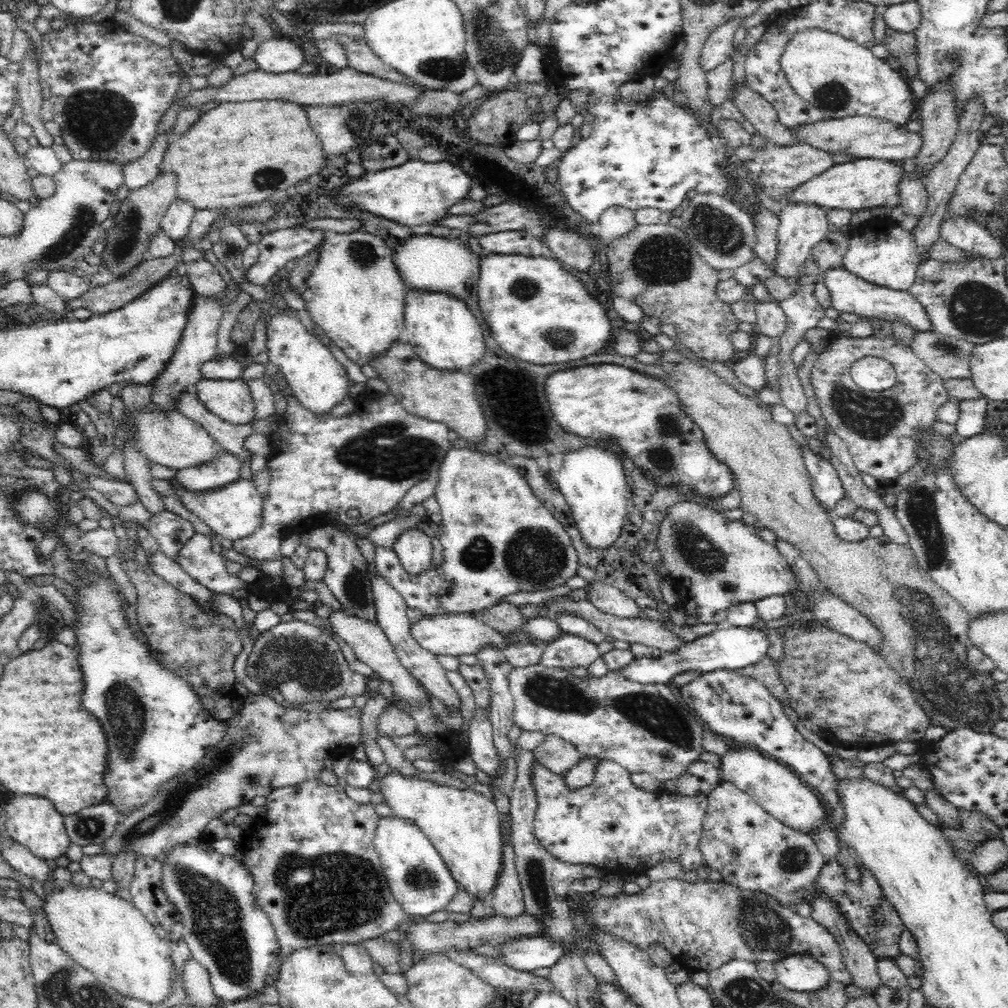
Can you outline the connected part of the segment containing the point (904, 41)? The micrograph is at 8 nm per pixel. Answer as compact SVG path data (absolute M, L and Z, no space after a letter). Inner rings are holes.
M887 26L882 40L882 44L889 50L889 56L899 58L901 68L906 72L905 78L910 82L919 74L917 56L914 53L916 41L914 32L898 32Z

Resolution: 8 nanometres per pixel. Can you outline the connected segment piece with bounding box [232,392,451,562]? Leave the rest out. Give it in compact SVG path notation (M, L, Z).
M391 392L379 394L374 400L365 399L357 404L352 414L340 418L310 413L292 395L286 399L288 409L279 417L277 430L268 435L273 450L267 461L271 477L268 496L264 496L262 502L262 524L252 536L232 542L234 550L252 559L268 562L282 559L282 540L291 534L300 535L313 525L324 525L337 519L346 525L364 524L392 511L409 488L438 474L443 458L451 449L448 426L408 413Z

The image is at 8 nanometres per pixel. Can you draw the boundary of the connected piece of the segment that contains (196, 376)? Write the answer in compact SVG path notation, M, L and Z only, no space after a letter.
M195 294L192 300L192 308L186 320L186 328L182 330L180 342L174 350L174 356L170 358L168 366L161 372L161 375L155 380L154 386L149 388L151 391L151 402L160 413L167 411L178 413L178 396L184 392L189 392L201 378L201 366L214 358L224 358L227 353L218 351L218 326L222 318L223 308L219 298L204 298Z

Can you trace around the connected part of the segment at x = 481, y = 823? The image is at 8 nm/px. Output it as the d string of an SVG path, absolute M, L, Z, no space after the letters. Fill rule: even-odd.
M392 769L380 778L379 798L390 806L394 816L411 820L434 845L448 865L458 887L478 900L492 895L502 868L500 812L494 801L472 789L438 785L422 777L404 777Z

